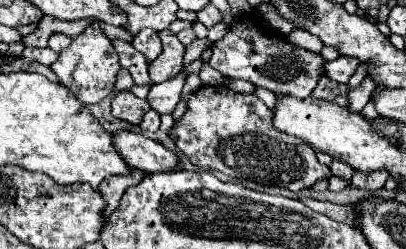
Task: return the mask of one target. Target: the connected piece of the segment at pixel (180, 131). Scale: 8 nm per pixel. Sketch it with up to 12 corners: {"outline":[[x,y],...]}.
{"outline":[[202,86],[174,122],[202,170],[292,192],[330,176],[254,94]]}

